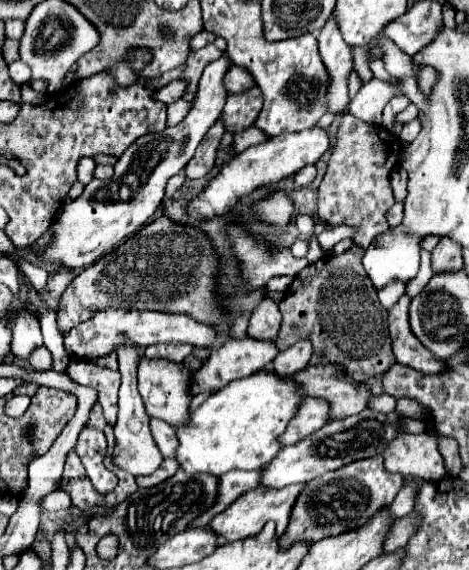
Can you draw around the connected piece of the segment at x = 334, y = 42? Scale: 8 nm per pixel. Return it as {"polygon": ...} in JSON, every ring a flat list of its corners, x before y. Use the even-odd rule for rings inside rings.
{"polygon":[[333,16,327,18,319,34,319,54,331,74,331,86,329,86,329,98,327,98,329,112,339,114,349,102,347,76,353,68,353,58,351,58,349,46,343,42,343,36,339,34,339,24]]}

